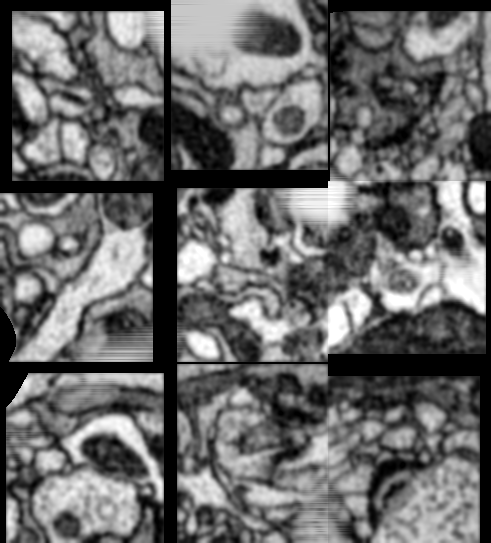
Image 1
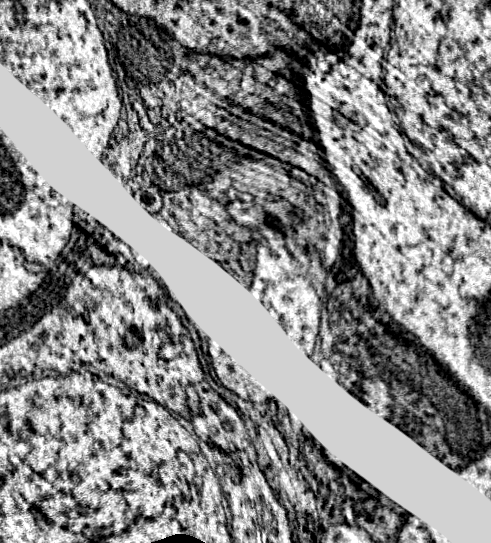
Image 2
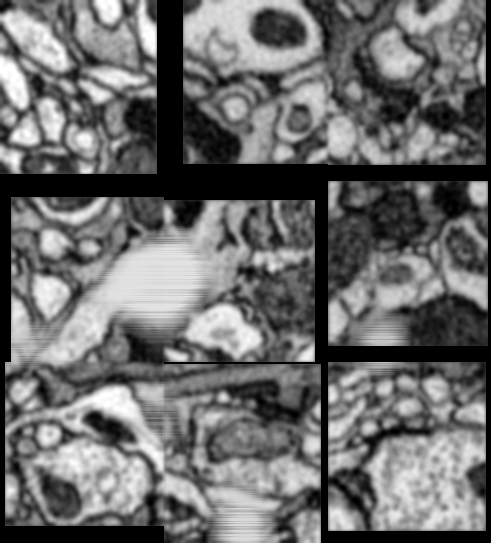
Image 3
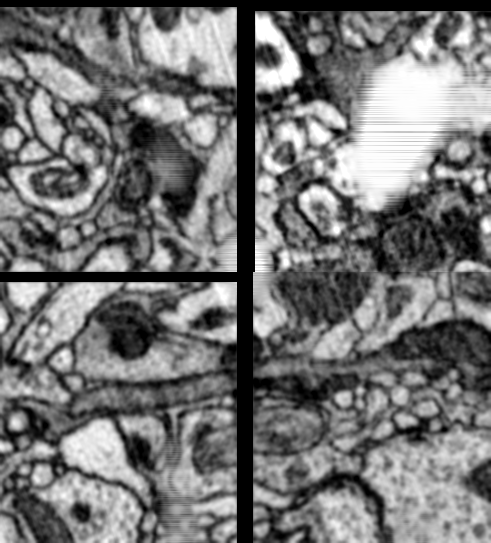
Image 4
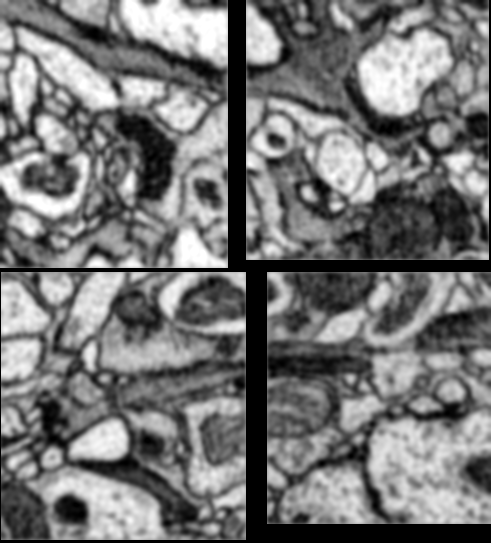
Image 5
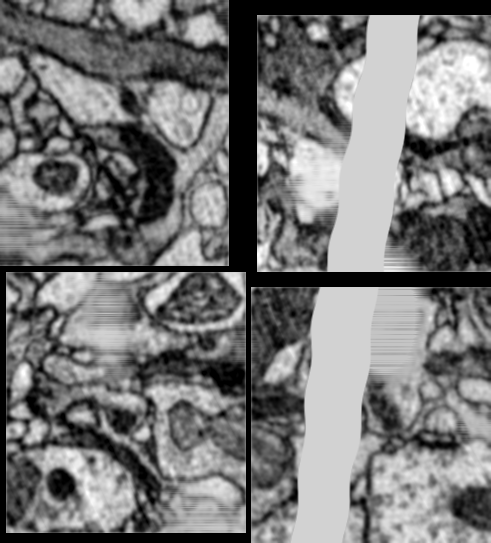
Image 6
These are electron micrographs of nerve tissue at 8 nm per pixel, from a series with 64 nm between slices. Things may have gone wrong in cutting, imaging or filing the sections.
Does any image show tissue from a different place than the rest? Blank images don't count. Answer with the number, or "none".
2

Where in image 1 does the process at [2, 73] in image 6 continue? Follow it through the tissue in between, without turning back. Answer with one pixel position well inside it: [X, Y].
[75, 138]

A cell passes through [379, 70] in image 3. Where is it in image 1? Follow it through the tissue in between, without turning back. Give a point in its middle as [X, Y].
[408, 87]

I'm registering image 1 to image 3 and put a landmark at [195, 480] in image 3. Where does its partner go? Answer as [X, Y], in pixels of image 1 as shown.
[215, 480]

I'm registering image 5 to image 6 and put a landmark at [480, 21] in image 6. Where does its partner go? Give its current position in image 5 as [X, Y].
[445, 4]

